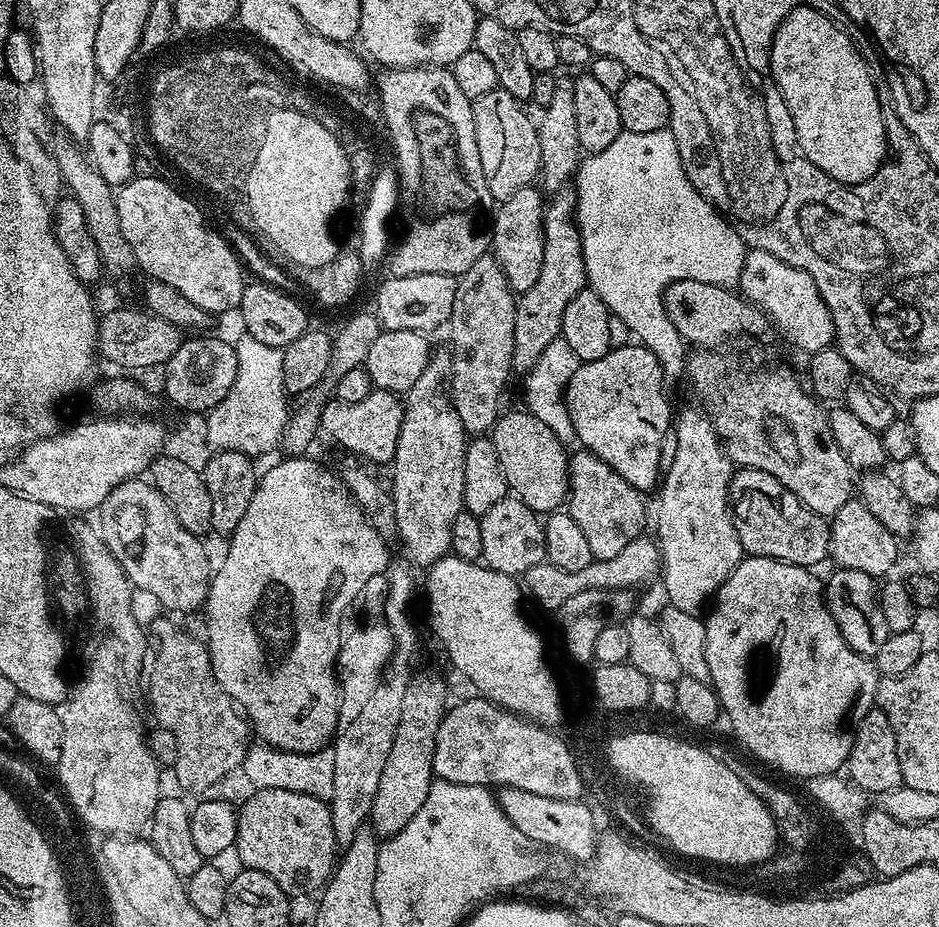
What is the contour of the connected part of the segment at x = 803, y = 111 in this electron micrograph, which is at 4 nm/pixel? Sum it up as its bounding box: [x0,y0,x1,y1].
[768,7,890,184]

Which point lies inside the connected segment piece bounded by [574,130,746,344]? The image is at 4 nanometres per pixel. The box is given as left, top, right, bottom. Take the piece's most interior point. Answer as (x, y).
(643, 225)

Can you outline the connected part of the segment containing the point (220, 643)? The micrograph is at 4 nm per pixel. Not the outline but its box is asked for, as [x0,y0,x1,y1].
[206,458,390,752]

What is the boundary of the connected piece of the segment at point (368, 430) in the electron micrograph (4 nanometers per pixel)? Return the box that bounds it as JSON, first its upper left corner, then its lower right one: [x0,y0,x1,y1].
[320,388,404,466]

